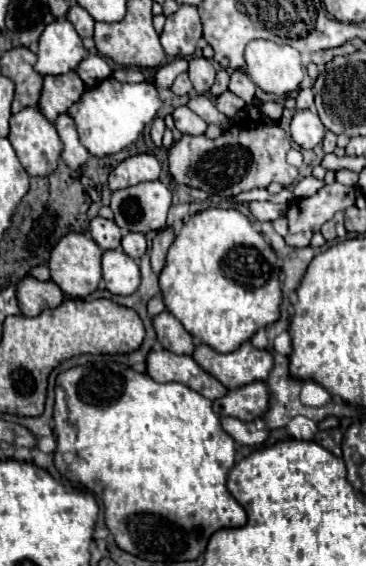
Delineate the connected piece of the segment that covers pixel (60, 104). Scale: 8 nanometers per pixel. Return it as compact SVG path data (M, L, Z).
M70 71L66 75L46 75L38 109L42 115L46 115L46 119L54 121L60 113L66 113L68 107L80 99L84 89L86 85L76 71Z

